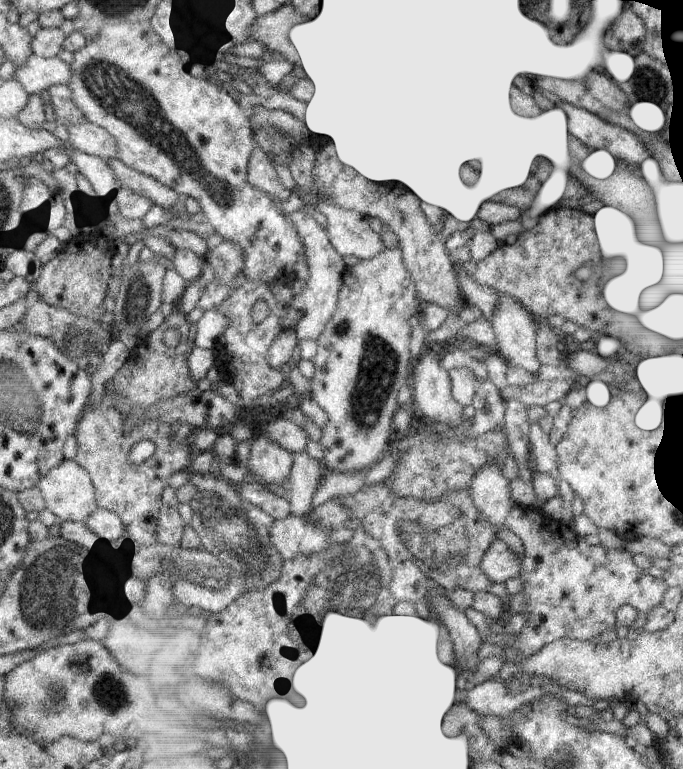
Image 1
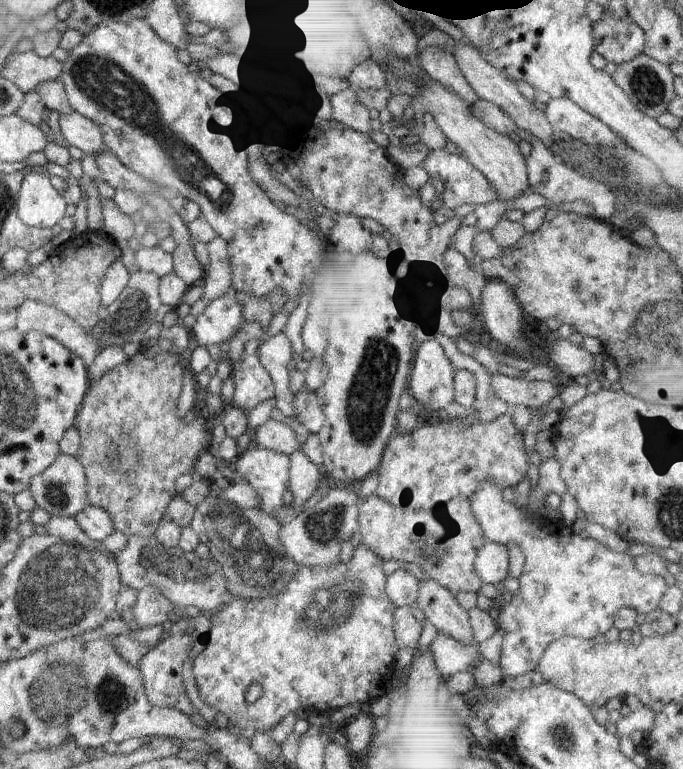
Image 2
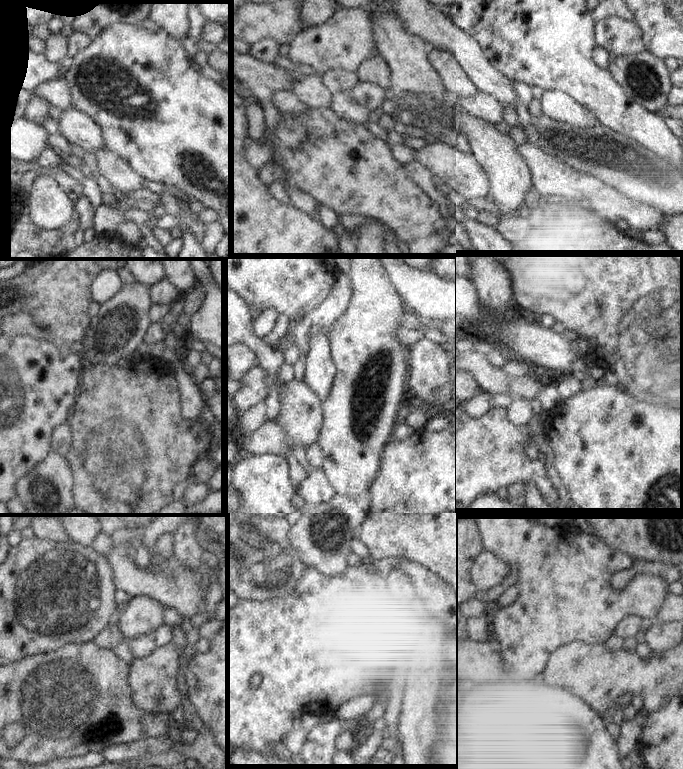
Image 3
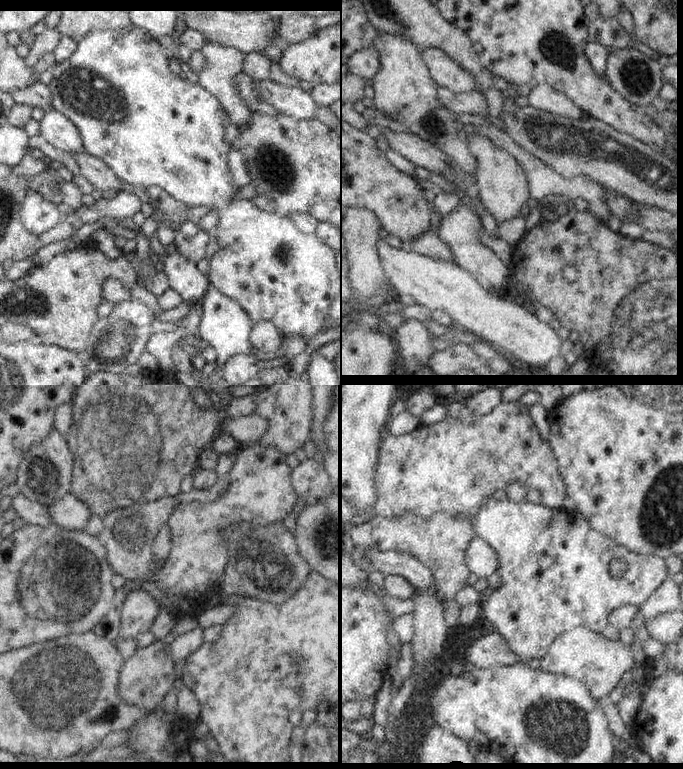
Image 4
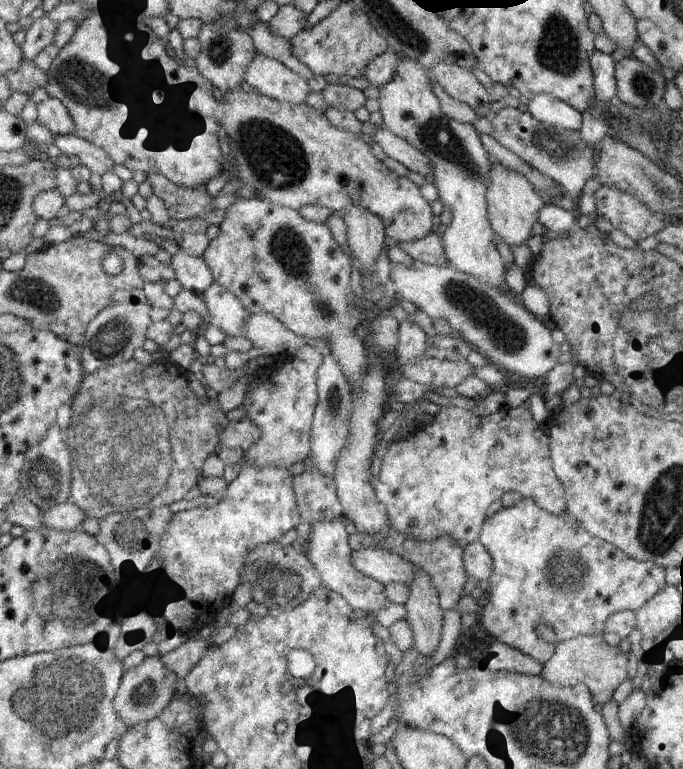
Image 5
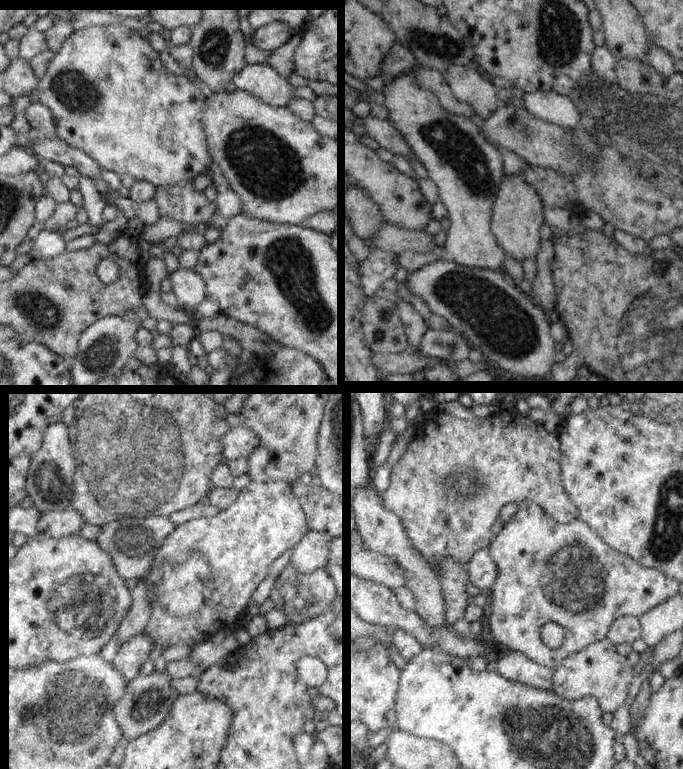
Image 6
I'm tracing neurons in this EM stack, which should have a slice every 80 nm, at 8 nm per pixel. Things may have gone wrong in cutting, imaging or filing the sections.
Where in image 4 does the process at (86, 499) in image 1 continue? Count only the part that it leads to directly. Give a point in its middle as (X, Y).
(45, 475)

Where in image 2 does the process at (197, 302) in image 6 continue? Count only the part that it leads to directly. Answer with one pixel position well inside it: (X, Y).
(186, 265)

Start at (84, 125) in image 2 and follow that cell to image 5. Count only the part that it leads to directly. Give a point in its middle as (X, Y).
(52, 113)

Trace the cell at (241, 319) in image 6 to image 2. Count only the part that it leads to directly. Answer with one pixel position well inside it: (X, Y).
(161, 121)

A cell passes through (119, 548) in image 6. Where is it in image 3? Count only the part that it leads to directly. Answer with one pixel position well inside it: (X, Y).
(138, 566)

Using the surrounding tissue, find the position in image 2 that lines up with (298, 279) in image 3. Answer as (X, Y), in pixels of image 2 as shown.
(299, 276)

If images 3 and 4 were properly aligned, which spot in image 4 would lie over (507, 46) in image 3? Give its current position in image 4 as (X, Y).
(501, 43)

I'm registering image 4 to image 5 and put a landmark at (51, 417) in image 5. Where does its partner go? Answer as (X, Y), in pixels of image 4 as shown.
(47, 409)

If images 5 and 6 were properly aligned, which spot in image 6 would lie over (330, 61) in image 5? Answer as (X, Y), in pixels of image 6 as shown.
(325, 71)

